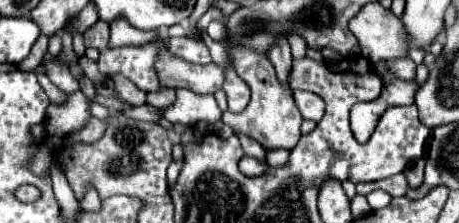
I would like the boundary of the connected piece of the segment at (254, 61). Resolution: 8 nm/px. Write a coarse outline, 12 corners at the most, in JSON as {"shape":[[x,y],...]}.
{"shape":[[233,48],[235,72],[251,88],[235,132],[265,150],[291,150],[301,114],[267,56]]}

